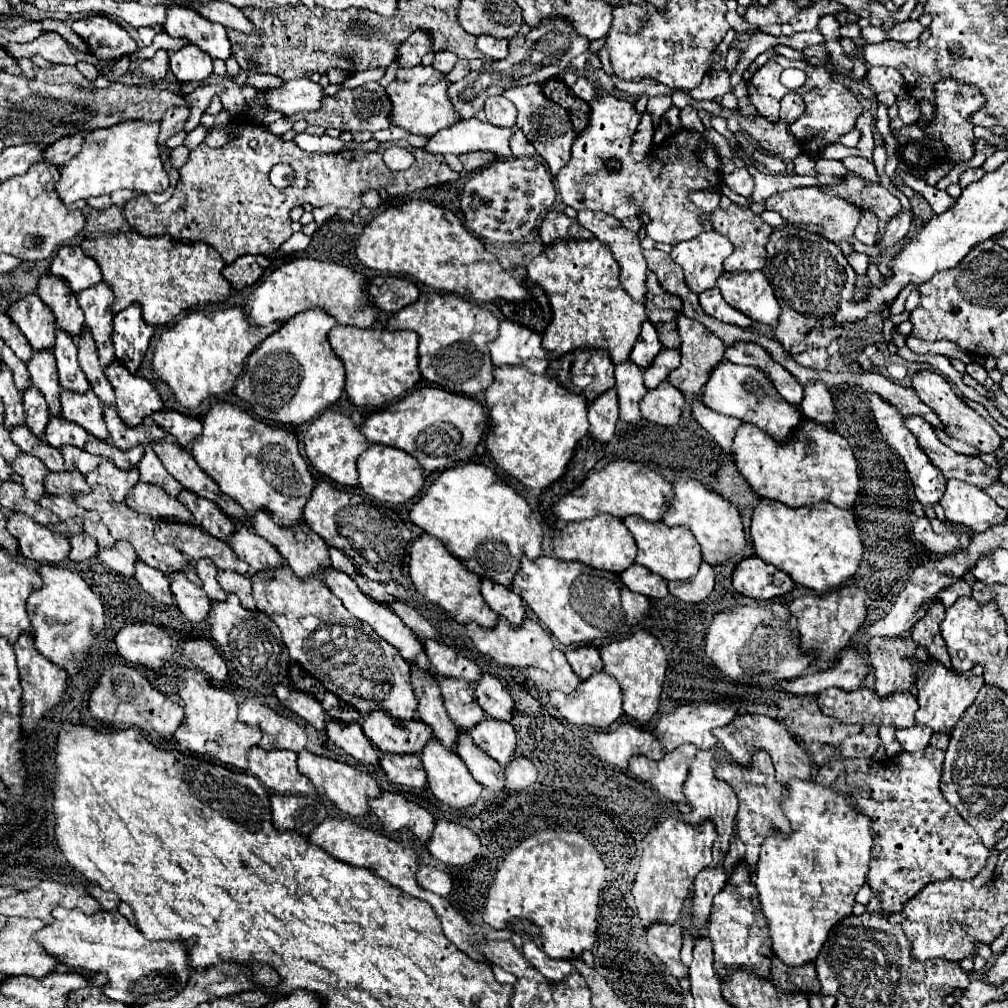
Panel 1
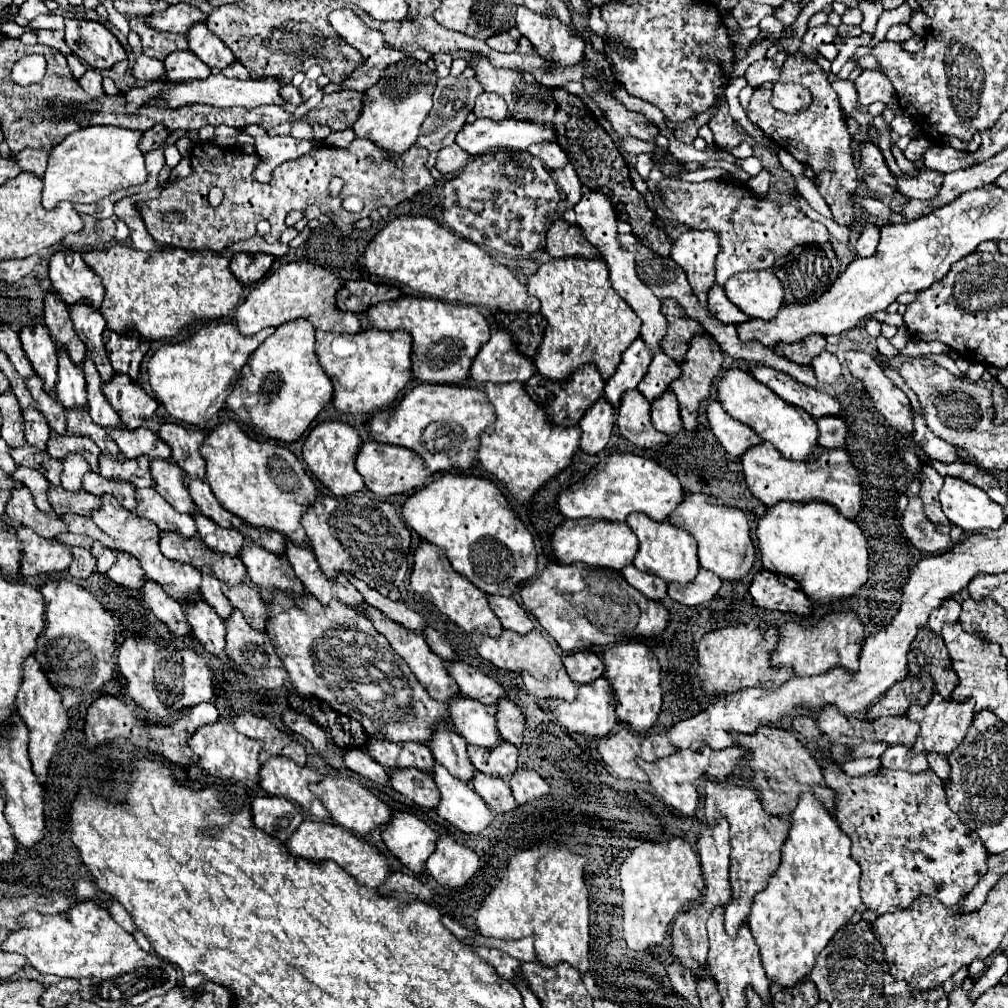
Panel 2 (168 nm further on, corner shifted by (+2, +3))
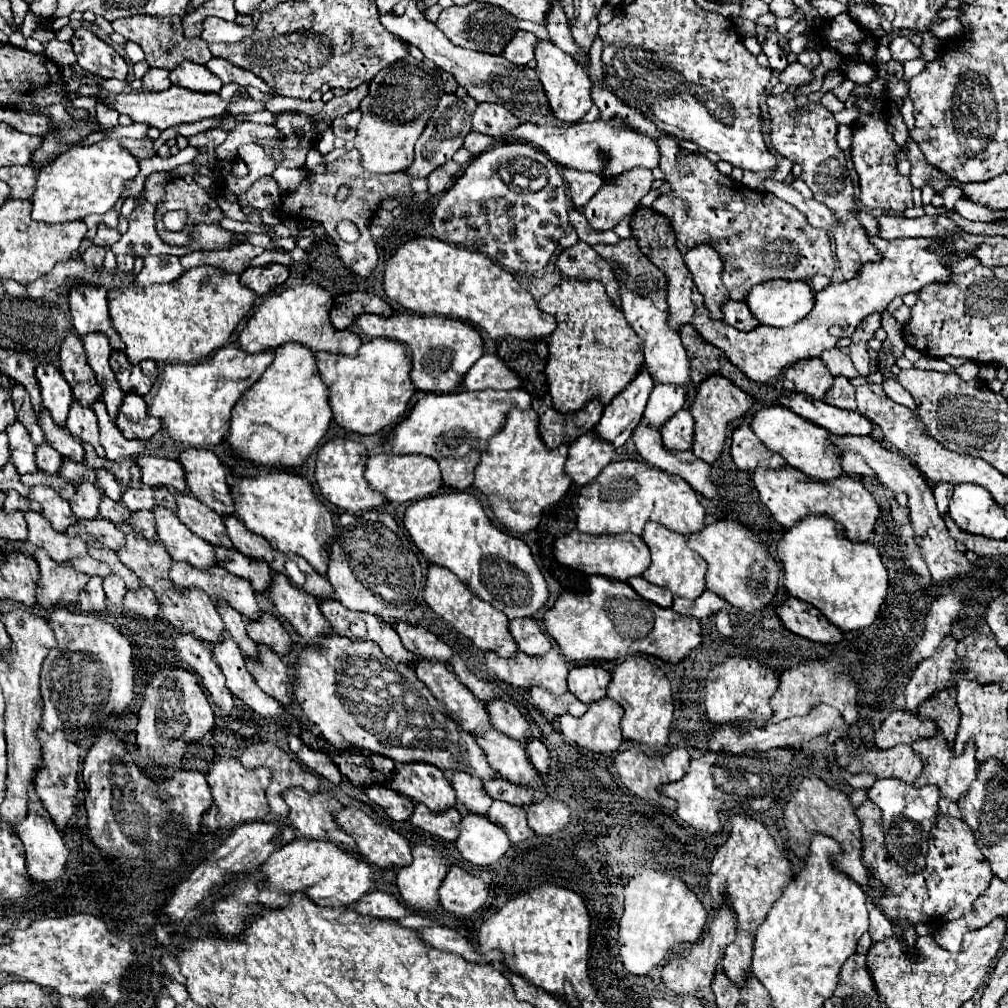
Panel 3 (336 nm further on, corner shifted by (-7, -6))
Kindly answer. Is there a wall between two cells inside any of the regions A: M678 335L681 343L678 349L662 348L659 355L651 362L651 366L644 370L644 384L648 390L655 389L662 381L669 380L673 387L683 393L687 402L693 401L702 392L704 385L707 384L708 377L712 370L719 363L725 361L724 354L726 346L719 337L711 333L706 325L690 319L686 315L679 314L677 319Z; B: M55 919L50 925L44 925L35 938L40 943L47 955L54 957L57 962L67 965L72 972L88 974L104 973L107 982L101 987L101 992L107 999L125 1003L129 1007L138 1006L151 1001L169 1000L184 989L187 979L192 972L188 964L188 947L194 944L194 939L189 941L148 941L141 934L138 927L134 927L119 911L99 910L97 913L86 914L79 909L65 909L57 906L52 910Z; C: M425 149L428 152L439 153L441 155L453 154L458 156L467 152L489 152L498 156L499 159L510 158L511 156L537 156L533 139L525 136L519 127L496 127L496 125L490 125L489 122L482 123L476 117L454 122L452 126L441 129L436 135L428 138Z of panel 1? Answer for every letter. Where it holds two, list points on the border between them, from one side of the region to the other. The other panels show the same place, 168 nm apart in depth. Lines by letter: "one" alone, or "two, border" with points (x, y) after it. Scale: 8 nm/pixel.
A: two, border (679, 350), (679, 365), (667, 376), (668, 379)
B: one
C: two, border (512, 128), (509, 140), (512, 155)

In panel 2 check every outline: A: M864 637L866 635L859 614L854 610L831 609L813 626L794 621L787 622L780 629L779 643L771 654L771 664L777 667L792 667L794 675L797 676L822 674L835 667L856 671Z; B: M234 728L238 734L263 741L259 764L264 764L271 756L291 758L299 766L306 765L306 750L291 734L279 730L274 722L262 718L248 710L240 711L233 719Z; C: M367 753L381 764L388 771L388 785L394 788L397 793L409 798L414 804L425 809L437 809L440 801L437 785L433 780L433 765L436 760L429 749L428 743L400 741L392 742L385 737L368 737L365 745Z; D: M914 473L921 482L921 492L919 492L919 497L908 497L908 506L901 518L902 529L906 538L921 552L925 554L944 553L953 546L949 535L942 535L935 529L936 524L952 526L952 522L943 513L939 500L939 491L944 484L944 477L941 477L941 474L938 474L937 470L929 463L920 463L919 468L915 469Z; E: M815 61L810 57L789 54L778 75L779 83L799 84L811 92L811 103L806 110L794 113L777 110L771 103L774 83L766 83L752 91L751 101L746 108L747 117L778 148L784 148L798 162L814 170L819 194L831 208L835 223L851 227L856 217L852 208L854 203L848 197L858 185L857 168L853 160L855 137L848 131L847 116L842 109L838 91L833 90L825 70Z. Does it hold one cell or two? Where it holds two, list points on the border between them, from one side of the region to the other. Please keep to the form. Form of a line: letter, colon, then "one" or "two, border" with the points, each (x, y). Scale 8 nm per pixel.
A: one
B: one
C: two, border (387, 770), (395, 766), (413, 766), (424, 769), (430, 774)
D: two, border (920, 496), (924, 513), (934, 525)
E: one

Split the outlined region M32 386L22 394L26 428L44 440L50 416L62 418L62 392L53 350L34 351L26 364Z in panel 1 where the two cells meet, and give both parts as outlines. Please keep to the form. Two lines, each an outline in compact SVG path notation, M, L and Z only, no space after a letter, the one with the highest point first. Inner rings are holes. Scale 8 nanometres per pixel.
M53 350L34 351L26 364L32 386L45 398L49 414L62 418L60 395L62 392Z
M29 386L22 394L23 407L26 417L26 428L37 439L44 440L45 428L50 420L49 408L47 408L45 398L40 394L39 389Z

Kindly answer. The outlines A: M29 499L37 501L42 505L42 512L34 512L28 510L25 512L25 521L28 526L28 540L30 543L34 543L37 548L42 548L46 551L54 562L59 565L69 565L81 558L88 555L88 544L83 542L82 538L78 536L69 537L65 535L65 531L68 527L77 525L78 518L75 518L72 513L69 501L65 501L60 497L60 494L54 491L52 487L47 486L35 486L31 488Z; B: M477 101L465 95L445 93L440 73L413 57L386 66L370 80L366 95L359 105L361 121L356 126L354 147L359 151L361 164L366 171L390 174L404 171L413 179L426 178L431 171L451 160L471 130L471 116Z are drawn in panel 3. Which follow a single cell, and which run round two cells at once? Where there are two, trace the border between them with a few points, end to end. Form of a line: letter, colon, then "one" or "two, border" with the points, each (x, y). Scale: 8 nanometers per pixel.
A: two, border (41, 512), (55, 531), (64, 533)
B: two, border (445, 94), (439, 99), (414, 143), (413, 161), (403, 170)

